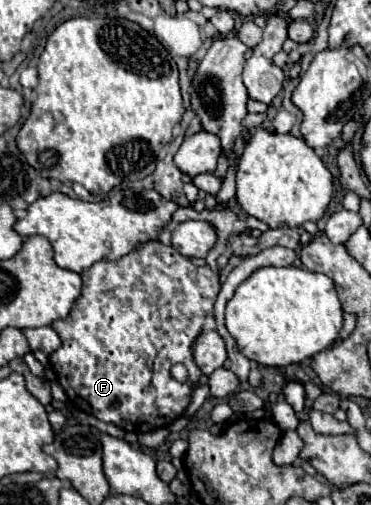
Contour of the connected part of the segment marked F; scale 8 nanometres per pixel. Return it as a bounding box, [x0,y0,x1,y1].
[49,240,219,432]

